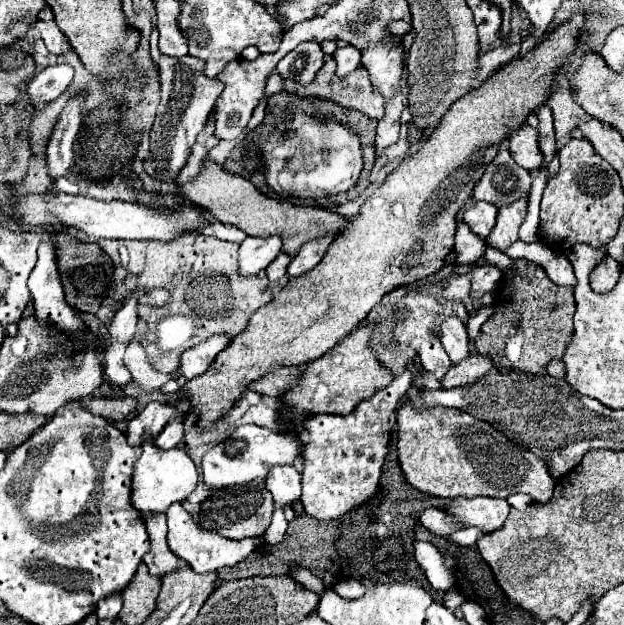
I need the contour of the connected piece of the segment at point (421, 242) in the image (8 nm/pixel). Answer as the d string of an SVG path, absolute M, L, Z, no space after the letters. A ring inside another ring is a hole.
M572 16L566 24L550 32L550 36L546 36L540 46L536 46L524 58L516 56L510 64L502 66L488 80L484 80L478 88L472 88L466 96L456 100L442 116L436 130L426 138L422 148L402 160L402 164L394 172L390 172L382 186L376 188L374 194L362 204L360 214L348 220L346 228L326 250L322 262L316 264L314 270L310 270L306 276L290 278L288 284L280 292L276 292L272 302L254 312L248 328L240 332L230 342L230 346L216 356L212 366L202 376L196 376L184 384L184 396L192 402L190 412L200 414L202 428L210 428L210 424L224 416L252 380L262 378L272 368L280 368L286 364L304 366L320 358L344 336L348 336L362 320L366 320L368 312L382 300L384 294L390 294L398 286L412 286L418 280L438 272L446 264L446 256L454 246L458 210L472 194L474 184L482 178L484 168L494 160L500 142L508 138L512 128L524 124L530 112L536 112L546 102L552 88L554 70L560 68L562 58L574 50L582 26L584 16Z

